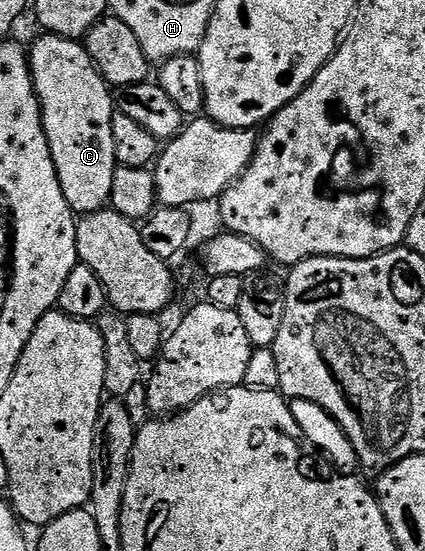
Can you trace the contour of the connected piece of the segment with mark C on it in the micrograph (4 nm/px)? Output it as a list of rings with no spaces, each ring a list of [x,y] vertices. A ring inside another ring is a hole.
[[[51,34],[41,35],[39,40],[30,45],[28,53],[28,65],[32,71],[32,81],[36,87],[36,96],[40,100],[40,113],[42,122],[46,130],[46,138],[50,142],[50,154],[54,158],[54,170],[58,174],[58,182],[62,186],[62,194],[66,194],[66,202],[72,207],[73,213],[87,214],[90,212],[99,212],[109,207],[112,198],[112,187],[114,186],[114,174],[118,167],[116,155],[114,154],[114,126],[112,125],[112,113],[114,111],[114,92],[108,83],[100,76],[99,70],[94,66],[90,58],[88,49],[78,40],[67,40],[61,36]]]

